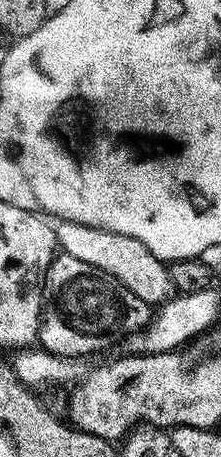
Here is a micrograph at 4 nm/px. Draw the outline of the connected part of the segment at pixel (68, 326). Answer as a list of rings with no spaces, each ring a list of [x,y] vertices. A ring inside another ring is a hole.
[[[58,253],[53,262],[46,266],[43,286],[47,291],[47,301],[44,303],[41,316],[39,346],[48,354],[76,359],[85,356],[81,354],[97,354],[100,350],[115,345],[120,338],[125,338],[128,334],[136,335],[149,324],[150,303],[139,300],[139,296],[123,288],[111,275],[96,270],[91,264],[83,264],[83,260],[75,260],[75,256],[70,254]]]

